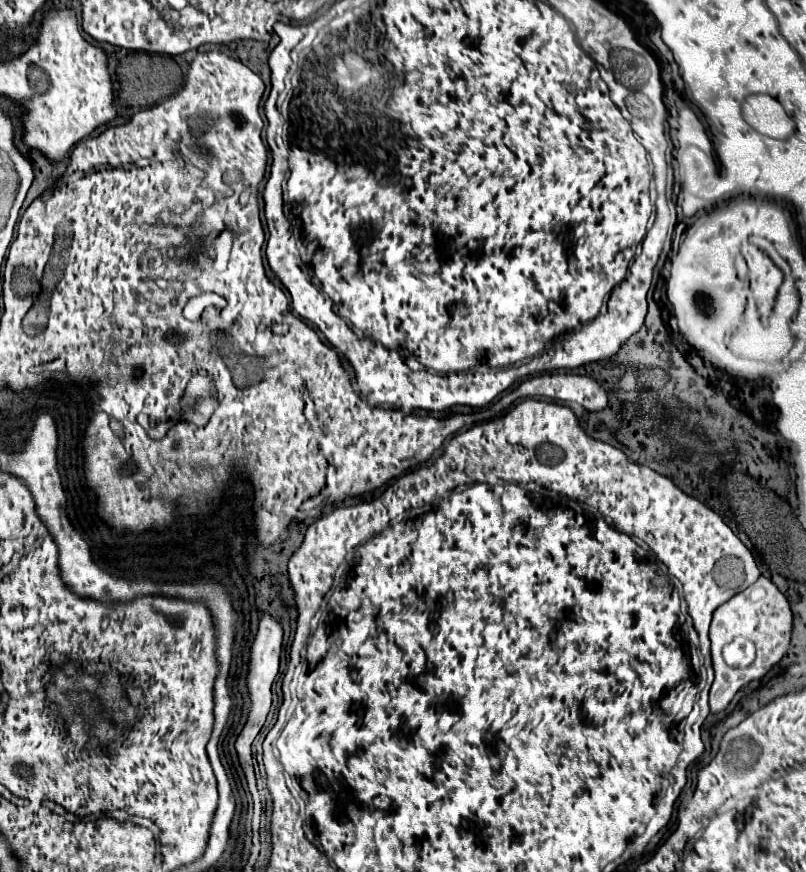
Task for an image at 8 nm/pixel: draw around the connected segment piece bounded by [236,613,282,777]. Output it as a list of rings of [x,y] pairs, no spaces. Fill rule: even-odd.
[[[268,613],[262,617],[260,621],[260,627],[258,627],[258,633],[252,641],[252,647],[250,647],[250,661],[248,661],[248,675],[246,675],[246,687],[248,687],[248,693],[250,693],[250,713],[248,713],[248,721],[242,729],[242,733],[238,735],[236,739],[236,751],[238,751],[238,761],[240,765],[244,767],[246,775],[254,777],[254,767],[252,767],[252,741],[256,739],[256,735],[260,733],[264,721],[266,721],[266,715],[270,711],[272,705],[272,683],[276,679],[276,675],[279,672],[280,655],[282,652],[282,627],[280,623],[270,617]]]

